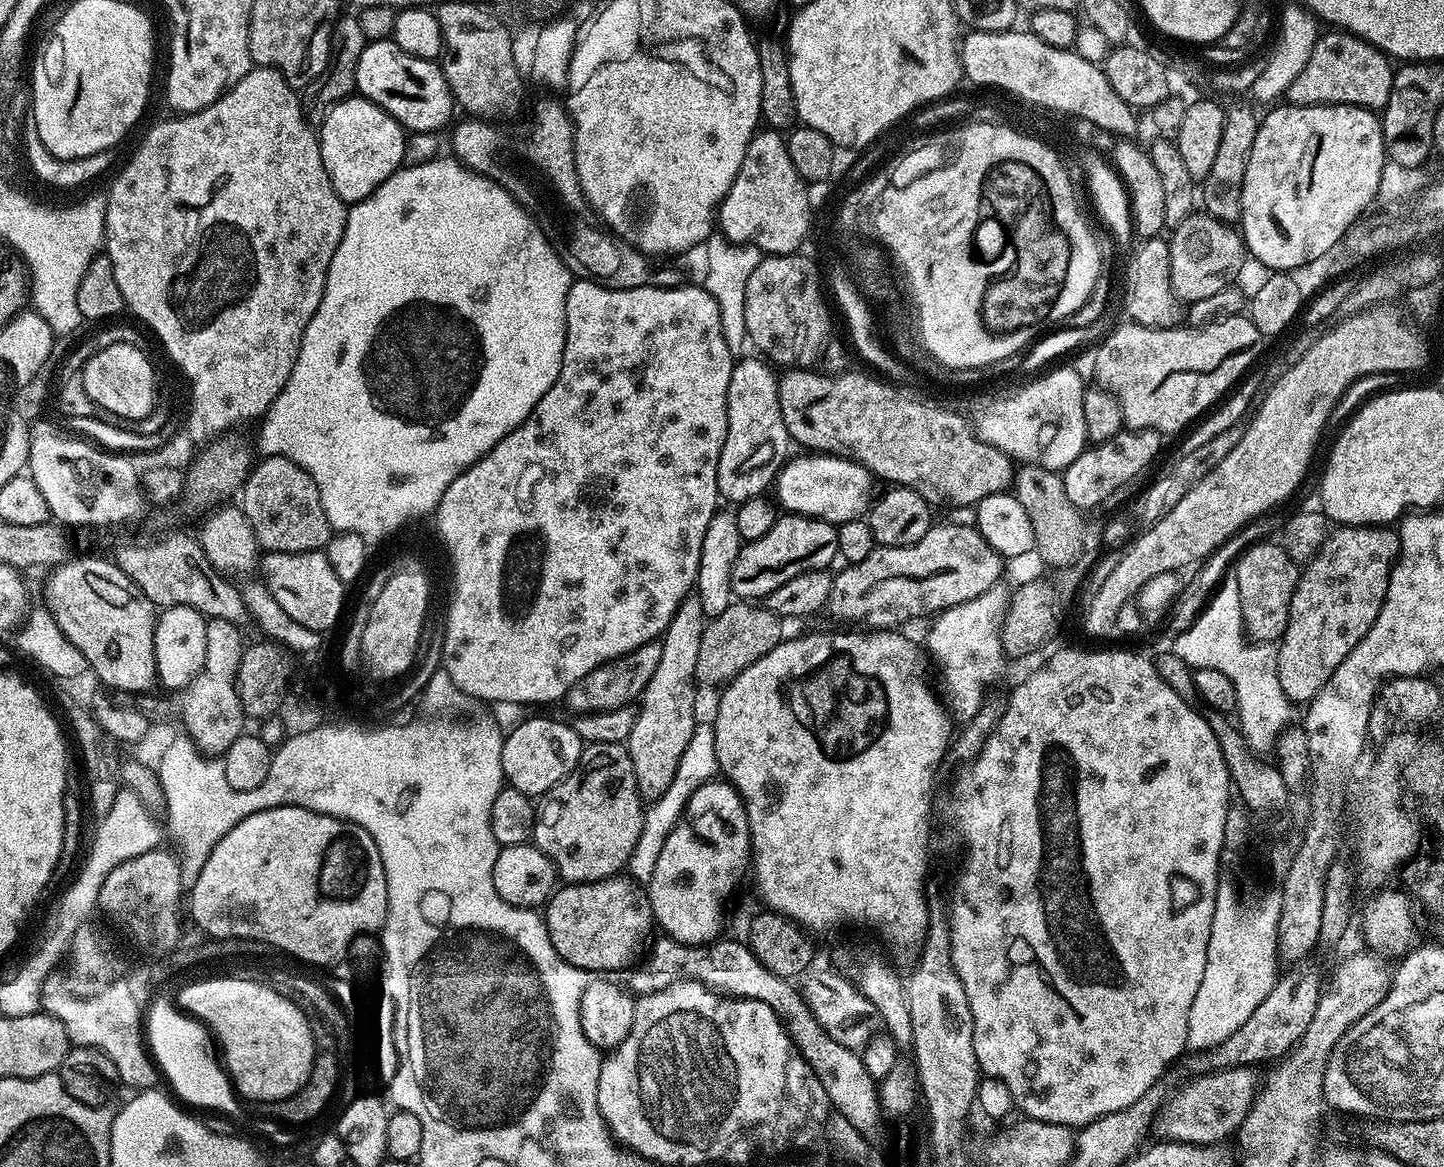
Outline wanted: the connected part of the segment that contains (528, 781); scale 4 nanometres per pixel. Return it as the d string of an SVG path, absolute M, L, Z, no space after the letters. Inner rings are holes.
M524 720L505 735L502 770L505 781L522 794L543 797L558 782L580 767L582 741L571 723L560 720Z

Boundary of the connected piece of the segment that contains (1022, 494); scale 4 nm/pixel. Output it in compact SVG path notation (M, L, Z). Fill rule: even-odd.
M1024 462L1014 472L1014 494L1030 518L1030 527L1034 530L1035 555L1040 555L1049 569L1064 567L1079 558L1083 548L1084 526L1086 523L1081 509L1070 502L1066 494L1064 477L1060 472L1051 472L1038 462Z

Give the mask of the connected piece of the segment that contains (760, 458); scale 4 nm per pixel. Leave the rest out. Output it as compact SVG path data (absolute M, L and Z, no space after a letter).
M737 359L732 366L730 374L730 390L728 391L728 433L726 434L726 442L722 446L722 458L718 458L718 490L721 497L726 501L732 500L733 505L741 504L746 498L754 498L755 496L763 496L775 485L776 477L780 474L780 469L784 467L789 459L788 444L790 445L790 437L786 430L786 422L782 416L782 406L780 405L780 380L775 376L773 365L765 362L763 359L756 360L740 360Z

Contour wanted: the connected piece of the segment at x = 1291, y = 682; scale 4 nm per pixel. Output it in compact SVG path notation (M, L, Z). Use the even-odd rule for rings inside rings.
M1340 526L1301 571L1300 581L1290 598L1288 625L1276 648L1278 682L1282 682L1282 690L1293 705L1304 706L1311 702L1358 642L1366 638L1370 626L1374 626L1374 618L1378 618L1378 610L1382 610L1392 567L1399 559L1399 531L1388 526Z

